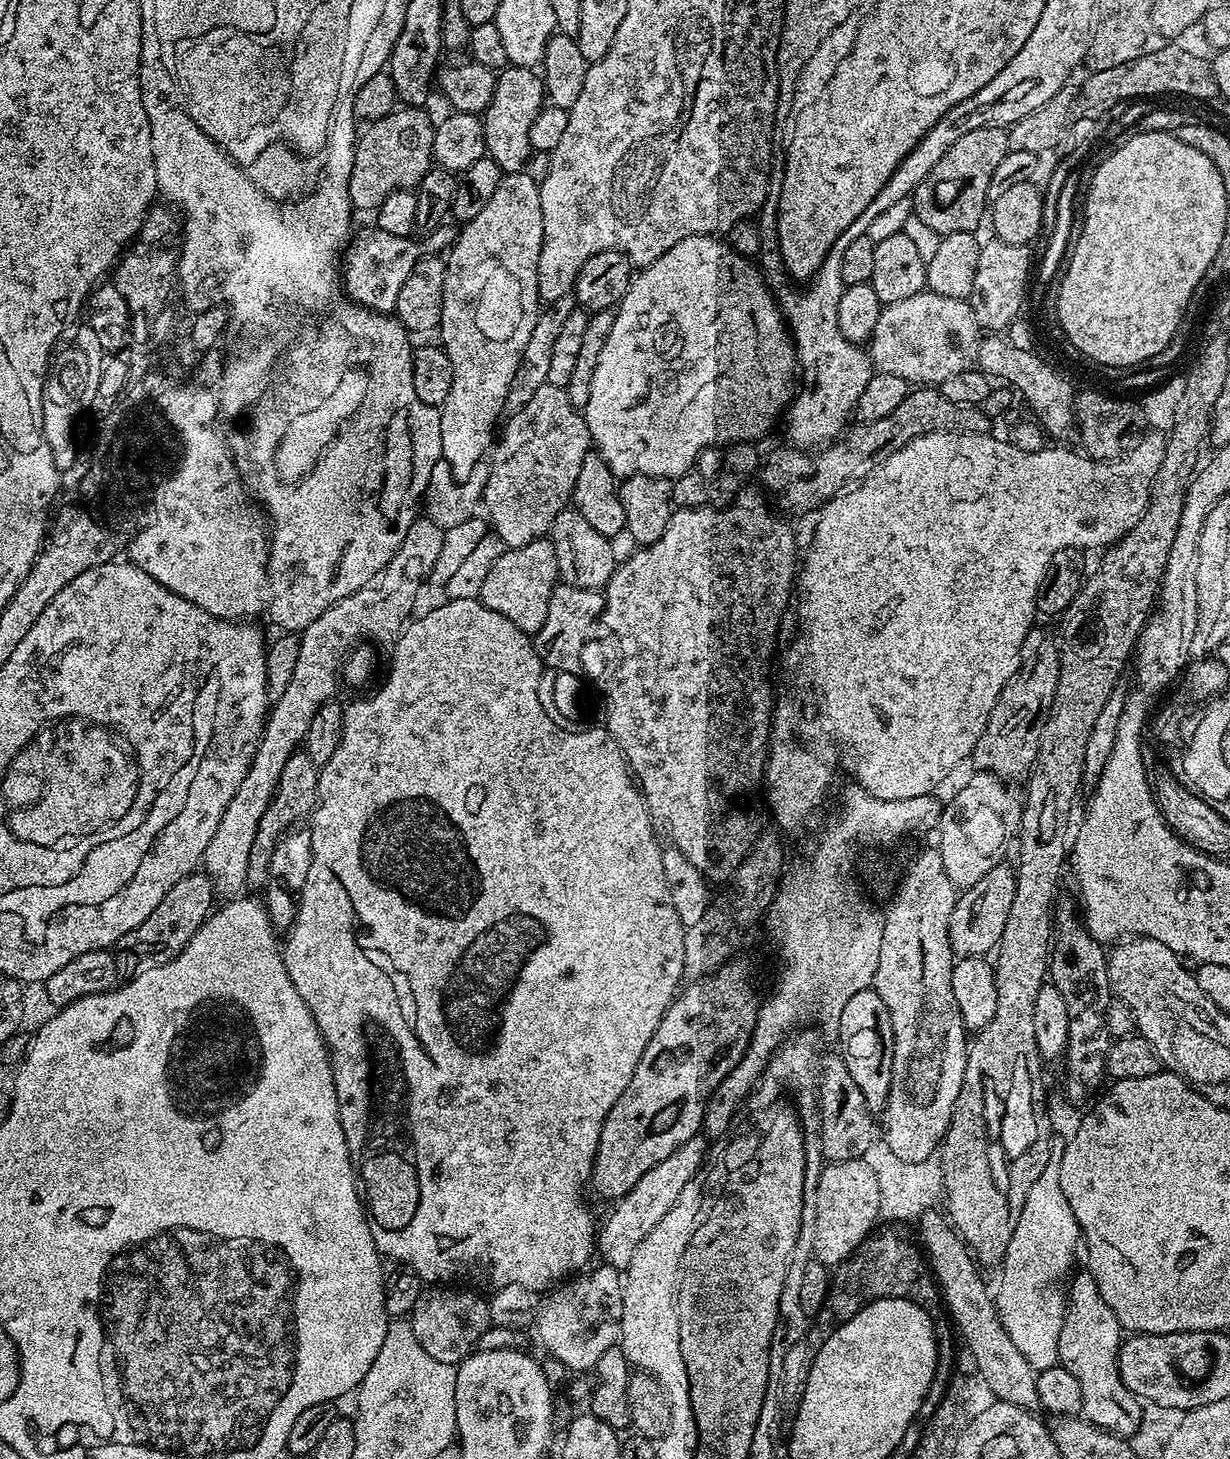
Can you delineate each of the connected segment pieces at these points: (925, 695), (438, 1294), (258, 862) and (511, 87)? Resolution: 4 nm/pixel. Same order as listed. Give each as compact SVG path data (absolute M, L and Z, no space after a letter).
M961 430L959 432L931 432L930 434L922 434L918 438L914 438L906 446L902 446L894 454L890 454L890 458L883 460L879 466L869 474L865 480L859 481L855 486L849 487L840 493L839 496L833 496L831 500L824 503L824 507L819 509L816 520L816 541L808 548L808 553L803 553L802 563L798 568L798 600L800 596L800 628L797 640L800 645L794 649L795 655L798 657L798 672L805 676L810 683L816 687L816 692L820 695L820 700L824 703L824 712L833 720L836 739L845 743L849 748L849 764L855 776L855 781L869 791L874 798L880 799L904 799L916 798L919 795L935 793L940 783L959 766L963 760L967 761L972 755L974 746L978 742L978 738L982 738L982 730L986 730L986 722L990 710L994 710L994 702L998 702L998 694L1002 694L1002 686L1006 686L1006 682L1010 678L1014 678L1014 674L1020 665L1020 651L1028 637L1028 631L1033 628L1034 618L1037 619L1036 611L1036 595L1040 589L1040 583L1044 577L1044 568L1050 562L1050 558L1054 558L1054 554L1058 554L1058 550L1066 550L1067 548L1079 548L1081 550L1089 550L1088 548L1107 549L1109 546L1121 540L1123 536L1130 530L1134 530L1134 526L1138 526L1138 518L1142 518L1142 514L1148 505L1150 498L1150 486L1154 482L1154 474L1158 474L1158 466L1162 466L1162 458L1166 454L1166 439L1160 436L1155 430L1149 431L1138 442L1138 446L1134 446L1134 450L1125 452L1116 460L1093 460L1087 454L1081 454L1079 451L1071 452L1068 448L1052 448L1053 446L1045 446L1037 452L1027 452L1026 450L1018 450L1018 446L1009 444L1007 439L1000 440L993 434L985 434L983 432L969 432Z
M438 1286L423 1291L409 1312L408 1321L414 1338L430 1358L453 1366L472 1354L477 1341L491 1325L487 1299L470 1290Z
M298 750L282 768L282 778L278 778L278 786L274 790L274 798L270 798L270 806L266 806L266 814L262 814L262 822L258 824L258 834L254 836L254 846L250 846L250 866L246 870L247 887L263 889L268 883L270 860L274 858L276 843L292 828L311 817L316 809L318 798L318 782L320 768L310 762L307 752Z
M508 66L497 75L496 85L494 86L494 98L490 98L490 106L482 113L484 121L484 150L488 157L494 162L498 162L498 166L504 171L505 174L510 172L522 172L529 167L528 159L532 156L532 127L536 124L536 119L540 116L540 107L546 104L545 86L539 71L530 68L517 68L515 66Z

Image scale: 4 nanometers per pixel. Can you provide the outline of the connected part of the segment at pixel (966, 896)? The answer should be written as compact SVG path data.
M1002 862L994 866L990 874L982 874L974 886L963 889L957 895L954 914L950 914L948 919L950 946L957 957L987 957L999 945L1006 930L1006 918L1010 918L1010 906L1014 906L1015 893L1015 867L1011 863L1008 865L1008 862Z

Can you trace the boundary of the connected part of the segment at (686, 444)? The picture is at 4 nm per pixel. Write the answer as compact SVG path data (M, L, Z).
M687 236L682 238L682 242L674 242L674 246L670 246L670 250L666 250L666 254L662 254L662 258L658 258L653 264L643 265L633 275L615 314L610 338L606 338L606 346L602 346L602 354L598 357L598 366L594 366L590 396L586 398L582 415L595 455L602 457L617 478L634 475L675 478L695 465L704 448L727 446L737 442L760 442L775 426L776 419L785 415L788 405L794 399L792 379L796 376L796 348L788 337L790 332L781 316L780 305L761 269L749 257L735 252L720 236Z

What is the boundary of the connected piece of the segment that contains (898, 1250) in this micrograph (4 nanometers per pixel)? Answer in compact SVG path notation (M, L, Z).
M877 1226L873 1228L871 1234L841 1264L835 1265L828 1285L826 1308L827 1311L830 1310L837 1316L835 1318L837 1321L843 1322L854 1318L854 1314L858 1314L858 1310L862 1310L870 1302L882 1298L906 1298L910 1302L922 1306L922 1310L926 1310L926 1314L930 1314L932 1321L940 1322L940 1319L945 1319L946 1309L942 1303L941 1292L936 1283L936 1278L933 1276L932 1269L929 1267L925 1253L922 1251L921 1245L914 1239L914 1236L914 1241L912 1241L911 1234L903 1232L900 1228L903 1227Z

